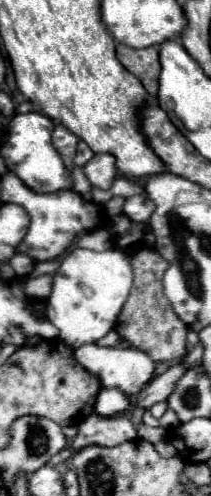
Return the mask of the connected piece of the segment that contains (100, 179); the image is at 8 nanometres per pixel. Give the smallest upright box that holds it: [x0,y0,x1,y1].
[83,153,117,189]

